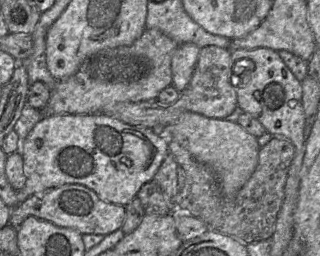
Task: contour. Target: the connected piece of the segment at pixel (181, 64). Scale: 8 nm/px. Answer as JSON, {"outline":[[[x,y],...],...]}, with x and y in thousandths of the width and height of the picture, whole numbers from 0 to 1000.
{"outline":[[[594,164],[556,172],[534,234],[538,332],[559,355],[575,355],[606,285],[625,188]]]}

